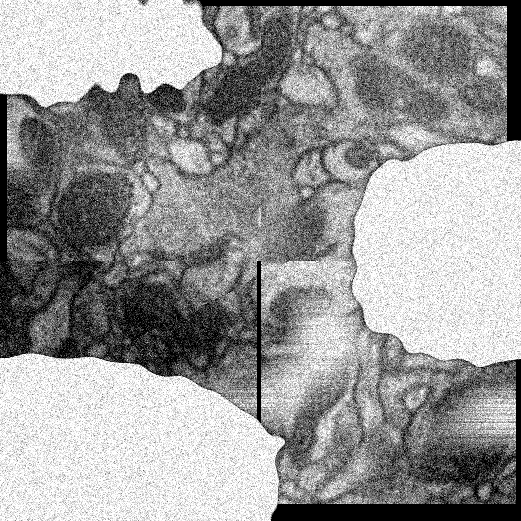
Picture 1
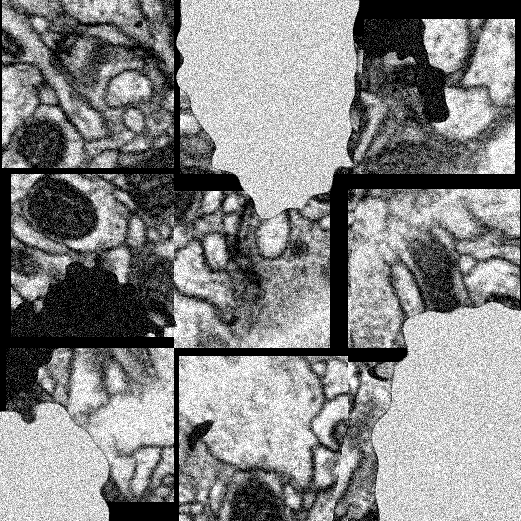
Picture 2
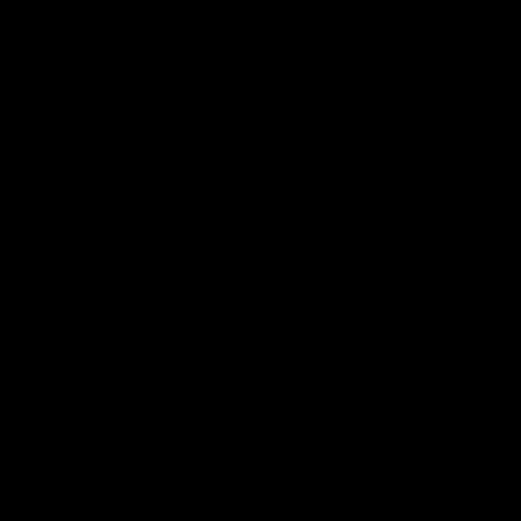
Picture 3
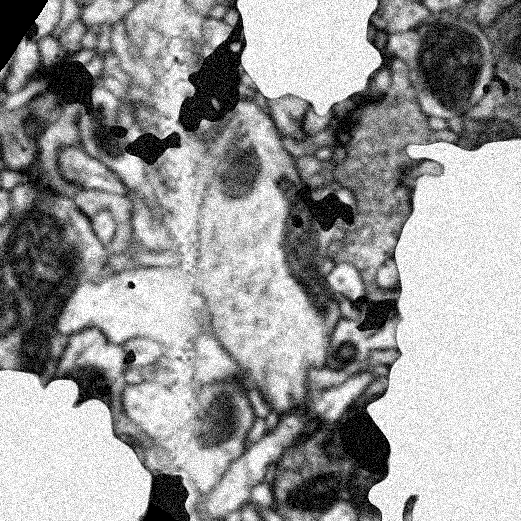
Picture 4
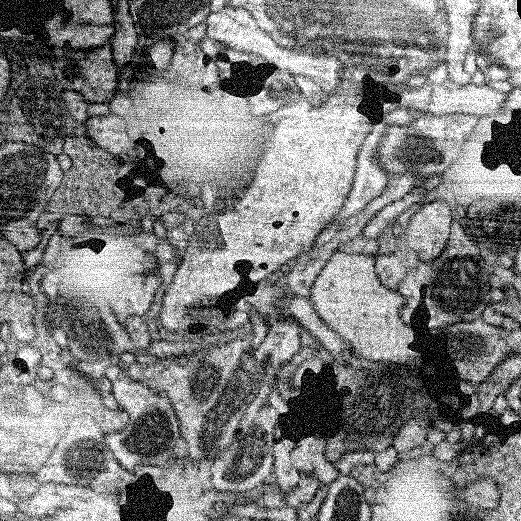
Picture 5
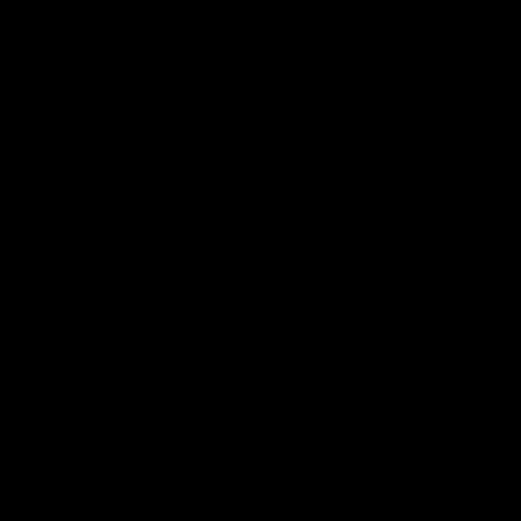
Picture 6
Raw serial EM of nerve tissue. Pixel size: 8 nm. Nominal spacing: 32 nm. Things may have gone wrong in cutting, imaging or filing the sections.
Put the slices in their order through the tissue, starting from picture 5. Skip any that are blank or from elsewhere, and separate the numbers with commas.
5, 4, 1, 2

